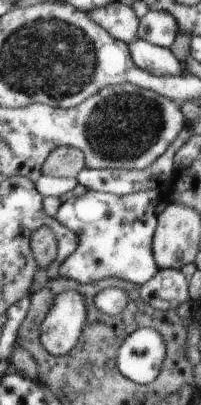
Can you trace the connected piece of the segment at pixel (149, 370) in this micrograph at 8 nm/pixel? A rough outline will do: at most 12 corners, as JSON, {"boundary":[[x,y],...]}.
{"boundary":[[139,328],[118,350],[118,370],[151,383],[164,353],[162,335]]}

